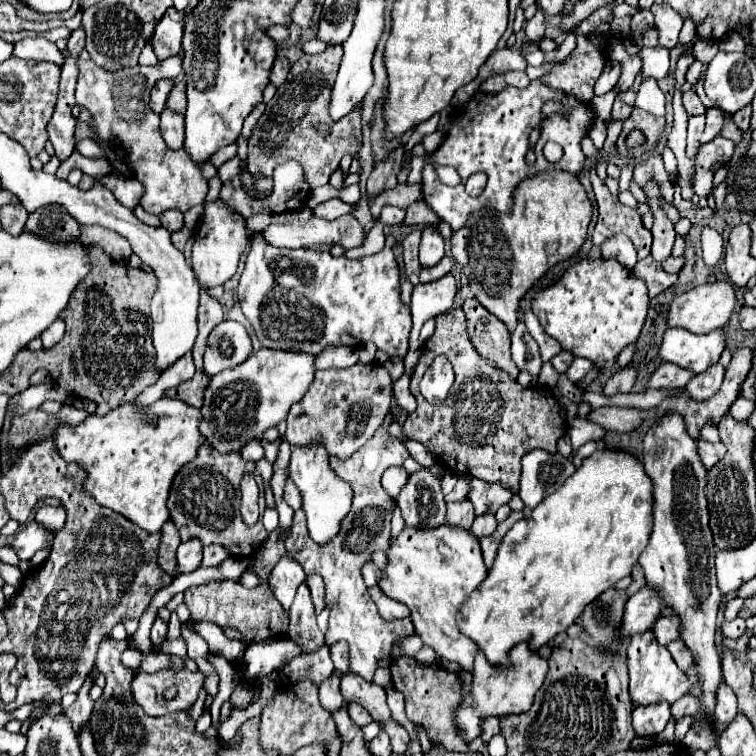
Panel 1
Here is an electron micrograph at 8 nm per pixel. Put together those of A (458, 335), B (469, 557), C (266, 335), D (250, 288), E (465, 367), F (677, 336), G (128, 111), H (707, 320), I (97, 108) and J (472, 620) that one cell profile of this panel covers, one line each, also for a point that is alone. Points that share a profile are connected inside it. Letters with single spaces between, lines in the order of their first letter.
A E
B
C D
F
G I
H
J

